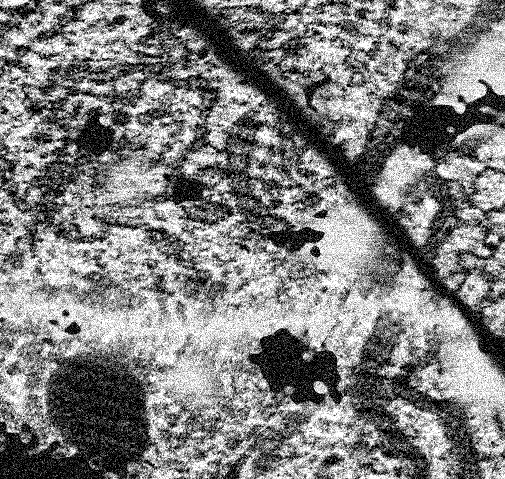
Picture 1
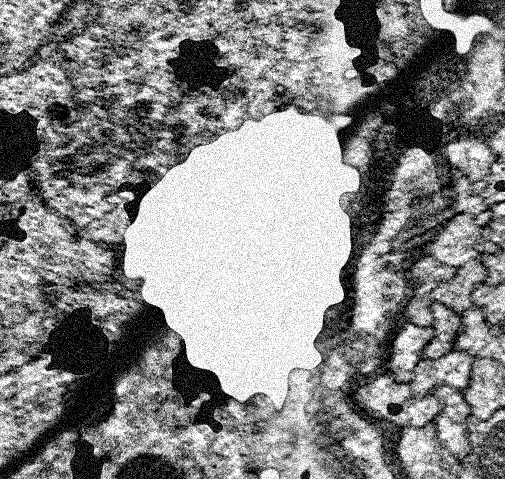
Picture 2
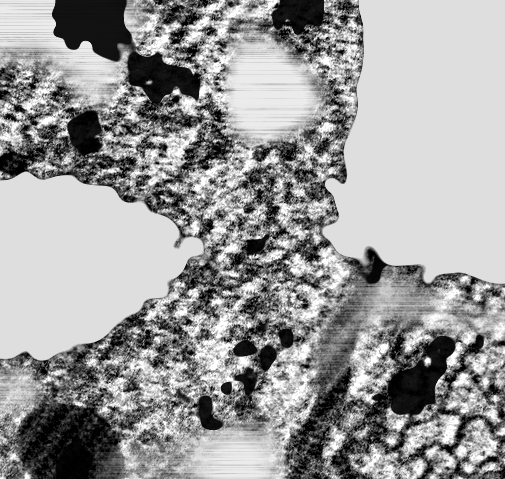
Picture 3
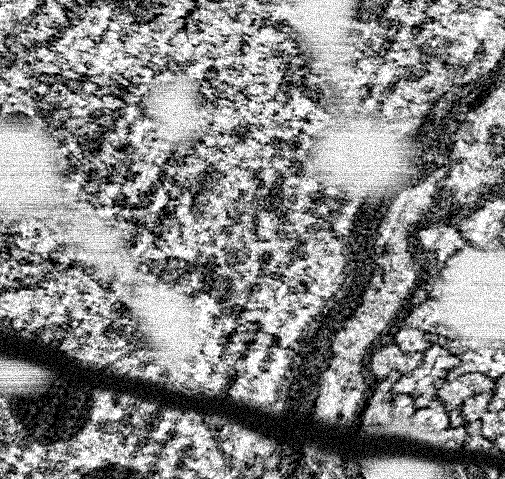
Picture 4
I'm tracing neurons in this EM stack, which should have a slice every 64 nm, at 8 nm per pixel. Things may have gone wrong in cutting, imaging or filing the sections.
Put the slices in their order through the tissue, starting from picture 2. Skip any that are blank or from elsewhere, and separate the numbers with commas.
2, 3, 4, 1

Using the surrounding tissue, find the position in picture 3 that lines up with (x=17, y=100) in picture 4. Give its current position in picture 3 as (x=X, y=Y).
(x=5, y=145)

